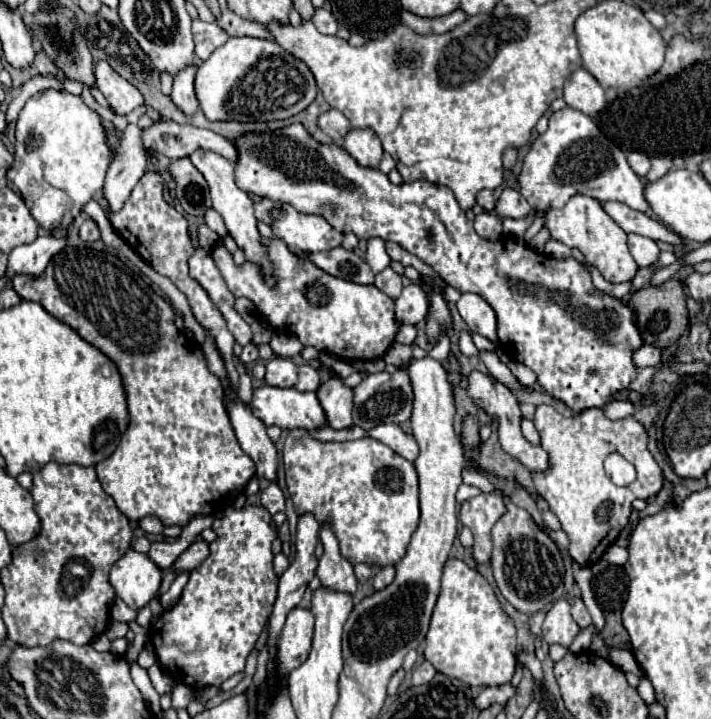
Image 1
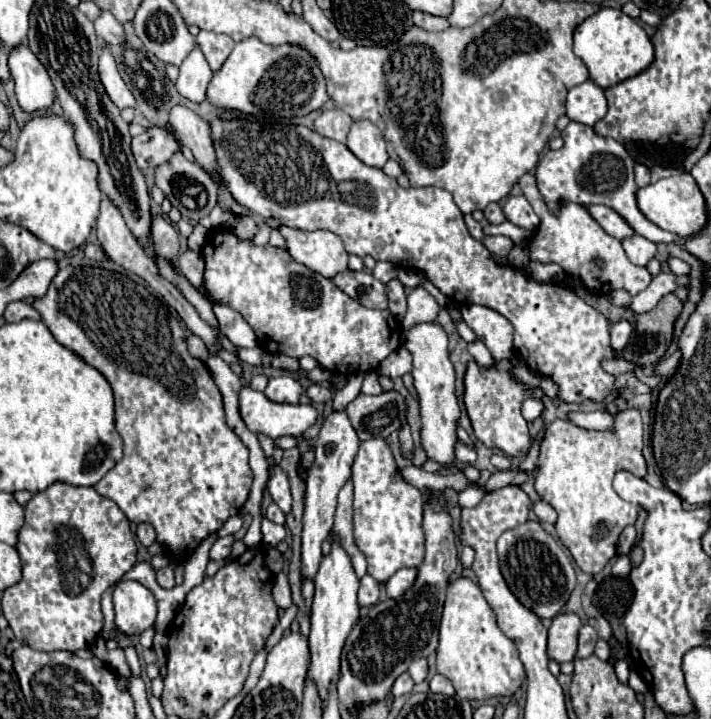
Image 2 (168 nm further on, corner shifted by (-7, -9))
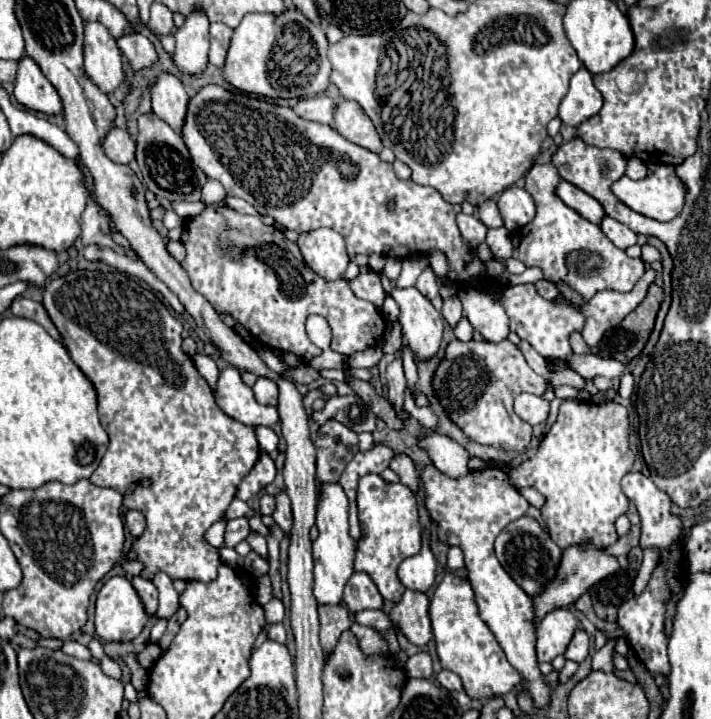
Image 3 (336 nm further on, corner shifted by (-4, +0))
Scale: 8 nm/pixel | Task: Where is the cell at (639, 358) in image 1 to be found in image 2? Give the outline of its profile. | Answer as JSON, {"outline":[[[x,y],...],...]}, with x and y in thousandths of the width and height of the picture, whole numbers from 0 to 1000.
{"outline":[[[876,497],[871,499],[859,499],[859,502],[848,502],[848,513],[859,522],[873,522],[873,519],[887,519],[893,516],[896,508],[887,508],[887,502],[876,502]]]}

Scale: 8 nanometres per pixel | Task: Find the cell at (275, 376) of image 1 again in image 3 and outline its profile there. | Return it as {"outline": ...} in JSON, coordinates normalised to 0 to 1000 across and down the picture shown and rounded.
{"outline":[[[363,526],[360,534],[354,537],[354,545],[357,545],[363,562],[388,565],[388,559],[391,559],[391,537],[377,526]]]}

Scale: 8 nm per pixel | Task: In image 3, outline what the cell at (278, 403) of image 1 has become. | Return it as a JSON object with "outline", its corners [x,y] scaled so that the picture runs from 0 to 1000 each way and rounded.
{"outline":[[[318,509],[304,531],[301,556],[312,573],[349,592],[385,592],[391,587],[391,570],[385,565],[368,565],[357,556],[354,540],[349,540],[338,517],[329,509]]]}

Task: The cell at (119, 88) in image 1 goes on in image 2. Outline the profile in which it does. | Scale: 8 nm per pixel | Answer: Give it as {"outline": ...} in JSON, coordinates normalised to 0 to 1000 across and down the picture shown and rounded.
{"outline":[[[145,68],[142,82],[139,82],[139,107],[142,107],[142,115],[150,127],[150,132],[156,135],[156,140],[167,152],[176,152],[176,149],[193,152],[193,140],[190,140],[187,129],[181,127],[181,121],[176,118],[176,113],[170,110],[165,90],[162,90],[162,82],[150,68]]]}

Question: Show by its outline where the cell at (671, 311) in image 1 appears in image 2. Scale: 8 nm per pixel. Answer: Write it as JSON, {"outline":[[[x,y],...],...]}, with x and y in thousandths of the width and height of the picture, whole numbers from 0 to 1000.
{"outline":[[[935,410],[921,430],[893,438],[890,466],[885,480],[876,485],[876,497],[902,510],[927,505],[944,480],[949,446],[958,433],[961,419],[949,410]]]}

